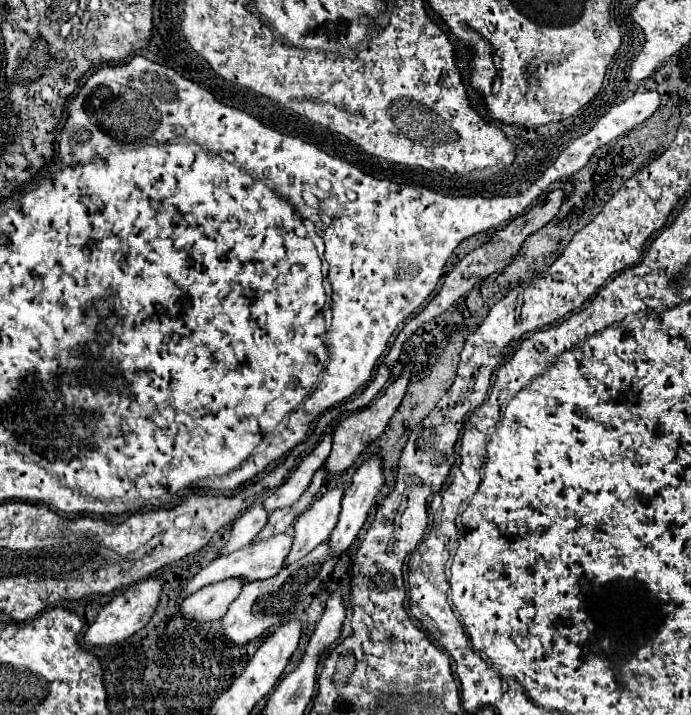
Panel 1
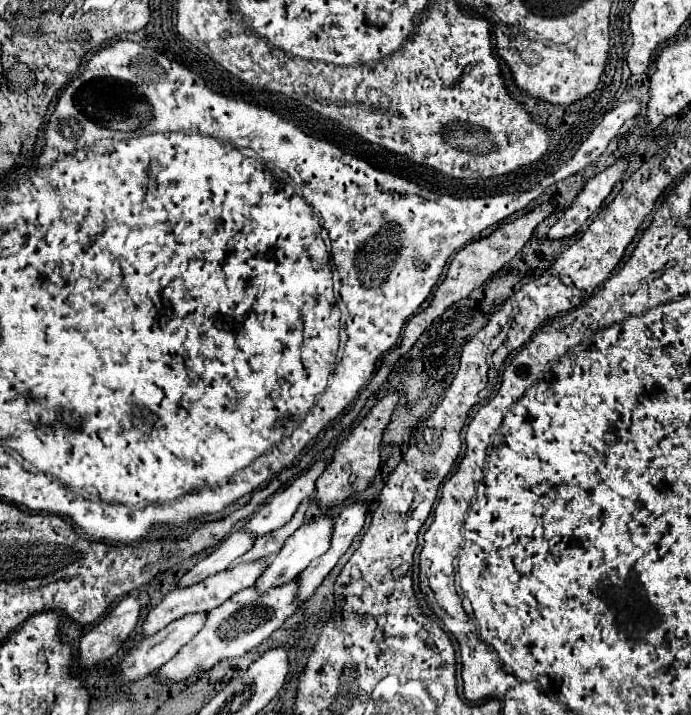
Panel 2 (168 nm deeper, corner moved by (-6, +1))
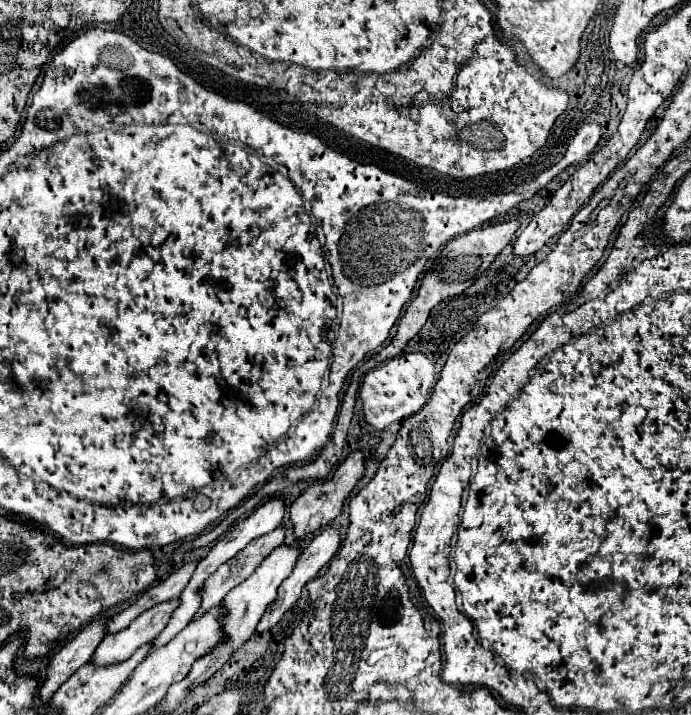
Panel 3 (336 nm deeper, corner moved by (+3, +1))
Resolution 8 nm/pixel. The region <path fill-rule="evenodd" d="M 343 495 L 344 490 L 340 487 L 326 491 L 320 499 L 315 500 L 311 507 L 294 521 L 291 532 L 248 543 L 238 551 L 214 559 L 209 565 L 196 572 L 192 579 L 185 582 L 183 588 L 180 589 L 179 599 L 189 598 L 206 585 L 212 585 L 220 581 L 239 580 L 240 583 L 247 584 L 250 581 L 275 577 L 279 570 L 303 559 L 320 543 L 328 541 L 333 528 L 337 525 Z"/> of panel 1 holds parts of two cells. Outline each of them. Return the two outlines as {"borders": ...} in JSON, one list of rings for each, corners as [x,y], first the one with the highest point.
{"borders":[[[[340,487],[326,491],[294,521],[291,551],[283,562],[284,567],[303,559],[320,543],[328,541],[337,525],[343,495],[344,490]]],[[[291,532],[281,533],[270,539],[257,540],[257,542],[248,543],[238,551],[229,555],[220,556],[209,563],[209,565],[201,568],[196,575],[186,581],[183,588],[180,589],[179,599],[184,600],[198,593],[200,589],[206,585],[212,585],[226,580],[239,580],[240,583],[250,583],[250,581],[258,581],[275,577],[279,570],[284,568],[283,562],[291,551],[292,534]]]]}

